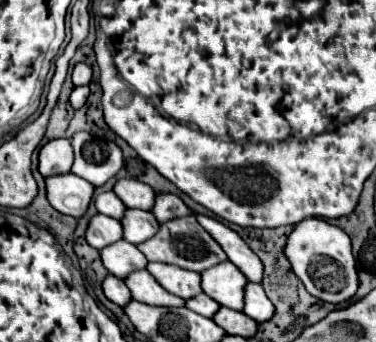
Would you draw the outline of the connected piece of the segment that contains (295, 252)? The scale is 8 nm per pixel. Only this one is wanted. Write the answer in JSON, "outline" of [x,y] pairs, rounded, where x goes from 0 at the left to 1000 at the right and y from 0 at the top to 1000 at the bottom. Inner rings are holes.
{"outline":[[[816,637],[779,667],[753,737],[774,772],[774,789],[811,830],[827,865],[859,883],[907,889],[907,883],[923,883],[949,854],[955,819],[949,819],[944,754],[934,743],[928,690],[918,690],[907,667],[854,637]]]}

